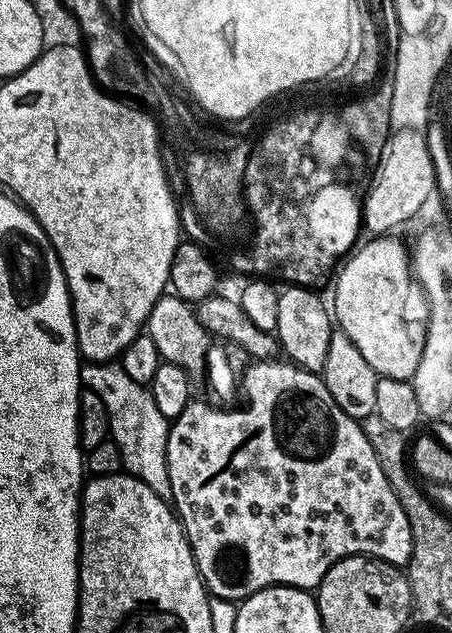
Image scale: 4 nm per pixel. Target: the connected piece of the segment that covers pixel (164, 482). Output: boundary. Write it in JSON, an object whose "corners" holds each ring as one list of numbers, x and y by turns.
{"corners":[[115,362,89,363,80,368,80,381,87,390,102,397,106,413,110,413,110,438,122,453,124,471,142,480,154,493,171,496,170,477,166,469,166,441,170,421,158,413,151,390,138,381,130,381,126,373]]}

